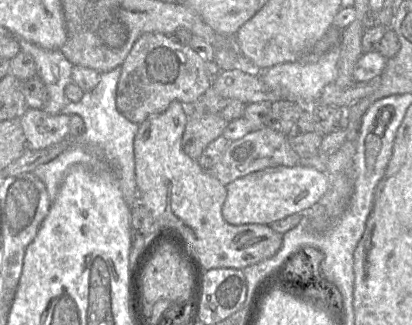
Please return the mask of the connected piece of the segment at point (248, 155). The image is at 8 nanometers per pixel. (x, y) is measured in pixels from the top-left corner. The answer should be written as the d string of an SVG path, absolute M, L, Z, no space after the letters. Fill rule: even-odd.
M262 127L258 130L251 131L239 140L231 142L219 162L210 170L205 171L226 186L240 177L268 167L303 165L313 167L321 172L326 172L326 157L318 154L310 158L300 158L291 148L288 136L271 128Z

